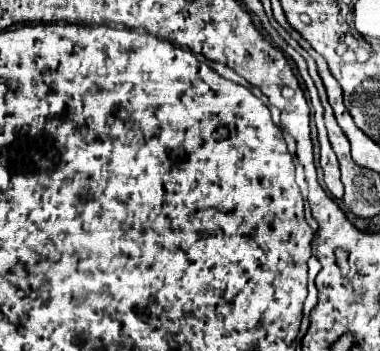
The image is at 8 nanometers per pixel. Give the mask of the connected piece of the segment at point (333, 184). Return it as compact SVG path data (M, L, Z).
M323 119L315 121L317 125L317 131L319 131L319 143L321 143L321 169L323 169L323 181L327 185L327 189L331 191L333 197L341 199L343 197L343 183L339 179L339 163L337 163L337 157L327 141L327 133L325 133L325 123Z

